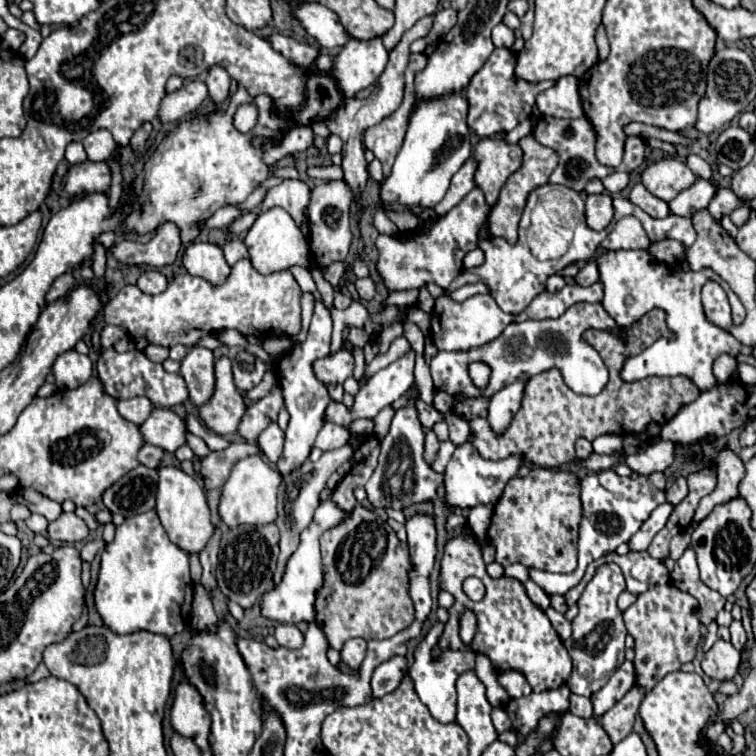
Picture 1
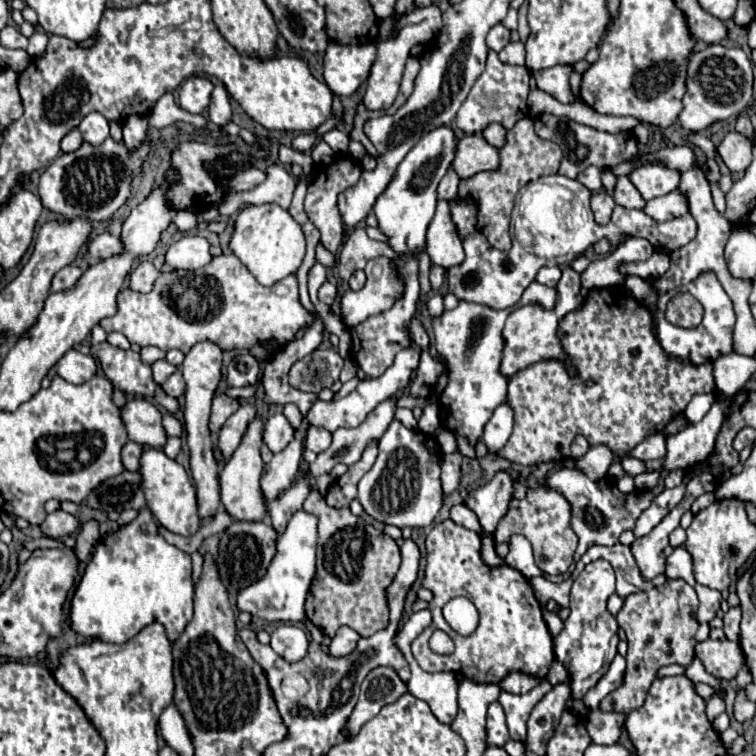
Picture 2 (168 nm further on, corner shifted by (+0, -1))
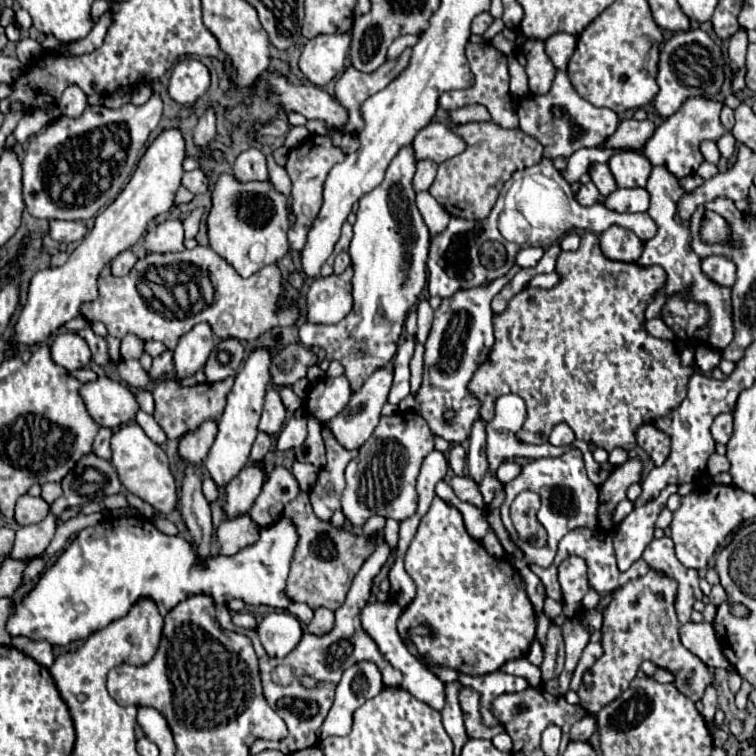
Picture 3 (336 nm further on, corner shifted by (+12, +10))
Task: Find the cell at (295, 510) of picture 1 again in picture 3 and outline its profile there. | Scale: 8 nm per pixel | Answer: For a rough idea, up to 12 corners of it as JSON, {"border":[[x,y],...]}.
{"border":[[378,369],[324,427],[360,449],[378,425],[392,371]]}

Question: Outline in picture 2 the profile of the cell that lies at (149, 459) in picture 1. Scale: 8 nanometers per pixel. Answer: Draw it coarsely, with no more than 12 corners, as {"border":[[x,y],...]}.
{"border":[[126,442],[122,448],[122,464],[136,472],[140,466],[142,446]]}

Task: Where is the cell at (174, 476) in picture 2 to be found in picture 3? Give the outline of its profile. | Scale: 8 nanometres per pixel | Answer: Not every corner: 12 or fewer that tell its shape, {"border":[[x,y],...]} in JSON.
{"border":[[138,423],[112,435],[112,465],[130,493],[176,509],[168,455]]}

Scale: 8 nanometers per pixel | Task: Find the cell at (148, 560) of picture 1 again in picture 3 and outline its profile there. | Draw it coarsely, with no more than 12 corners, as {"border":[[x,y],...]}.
{"border":[[290,517],[204,569],[151,520],[82,529],[10,617],[66,645],[140,597],[160,615],[216,603],[288,609]]}

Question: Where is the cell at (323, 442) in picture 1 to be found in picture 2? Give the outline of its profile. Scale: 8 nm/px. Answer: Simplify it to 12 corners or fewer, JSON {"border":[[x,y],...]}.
{"border":[[308,426],[304,446],[316,454],[332,442],[332,434],[318,426]]}

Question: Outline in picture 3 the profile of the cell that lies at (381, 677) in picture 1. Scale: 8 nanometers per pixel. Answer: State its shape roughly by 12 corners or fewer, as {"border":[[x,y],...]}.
{"border":[[372,661],[348,667],[318,739],[348,735],[352,713],[382,689]]}

